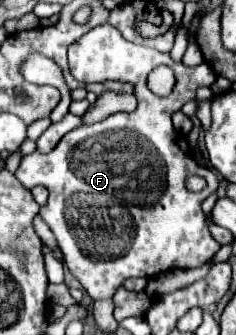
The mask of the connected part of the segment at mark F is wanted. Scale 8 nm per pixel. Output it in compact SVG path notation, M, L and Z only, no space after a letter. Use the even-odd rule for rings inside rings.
M106 24L92 28L92 30L90 30L88 34L84 34L80 40L76 40L76 42L68 48L68 62L70 62L70 72L72 72L72 76L74 76L76 80L80 80L80 82L82 82L82 80L134 81L135 95L138 101L136 112L132 112L132 114L128 114L128 112L116 112L116 114L110 114L106 120L96 122L96 124L92 124L92 126L80 126L80 128L68 132L66 136L62 136L62 140L56 144L56 148L54 148L52 152L42 154L42 152L34 150L32 154L26 154L26 156L22 158L20 168L18 168L16 178L20 180L20 184L22 184L24 188L44 186L44 188L48 190L50 196L48 196L48 200L46 200L46 206L40 208L40 216L42 216L42 220L48 224L48 228L52 230L52 234L56 236L58 248L62 250L64 262L66 262L66 266L70 268L70 272L80 280L82 288L88 292L88 296L90 296L92 300L104 300L104 298L112 298L114 292L120 288L120 284L122 284L126 278L130 278L130 276L156 276L156 274L162 274L162 272L168 272L168 270L176 270L176 268L198 268L198 266L206 264L208 260L212 260L214 254L220 250L220 244L218 244L218 242L210 236L210 232L208 232L208 218L206 218L206 214L202 212L200 202L202 202L206 196L210 196L212 192L216 192L216 188L218 188L218 178L214 176L214 172L204 170L204 168L200 168L200 166L196 164L196 160L190 156L190 148L188 148L186 138L174 130L172 120L170 120L170 116L172 116L176 110L180 110L186 102L190 102L190 100L196 98L196 90L198 90L198 88L210 86L210 84L216 80L216 74L212 72L212 68L210 68L208 64L200 64L200 66L196 66L196 68L188 68L188 66L184 66L182 62L174 62L174 60L170 58L170 54L162 54L162 52L158 52L158 50L152 50L152 48L146 48L146 46L138 46L138 44L132 44L132 42L124 40L122 34L120 34L114 26L106 26ZM160 64L170 66L170 68L174 70L174 76L176 76L176 84L174 84L172 92L170 92L168 96L164 96L164 98L162 98L162 96L156 96L156 94L148 88L148 82L146 82L146 80L148 80L148 74L150 74L156 66L160 66ZM190 176L200 176L200 178L204 178L204 180L206 180L204 190L200 190L200 192L190 192L190 190L186 188L186 178L190 178Z

